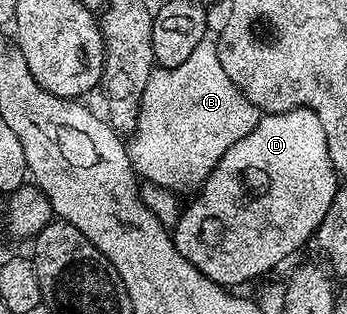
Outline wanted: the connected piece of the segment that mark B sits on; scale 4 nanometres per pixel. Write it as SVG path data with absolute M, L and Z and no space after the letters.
M208 35L200 39L184 63L171 69L155 67L152 71L148 87L144 87L144 95L140 99L138 122L128 137L126 153L130 157L130 166L143 182L151 181L174 193L185 195L189 189L197 190L206 182L216 163L220 163L224 151L228 151L232 143L240 143L240 139L244 139L244 135L256 127L259 116L259 109L238 90L232 79L228 79L220 63L217 40Z

